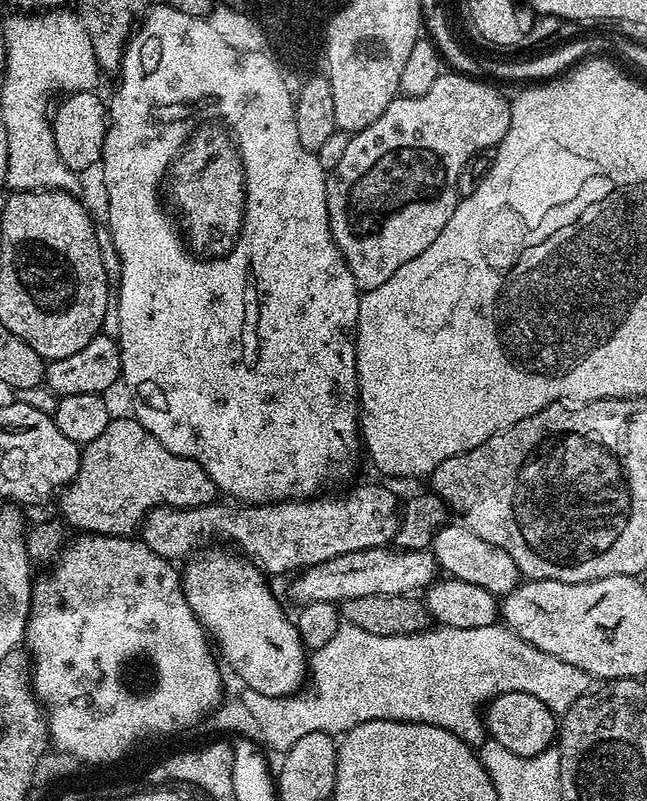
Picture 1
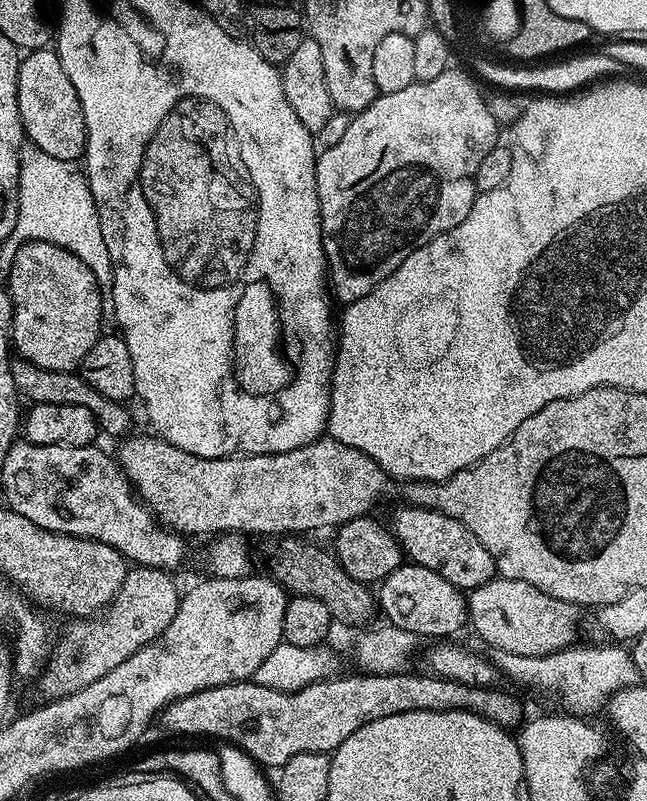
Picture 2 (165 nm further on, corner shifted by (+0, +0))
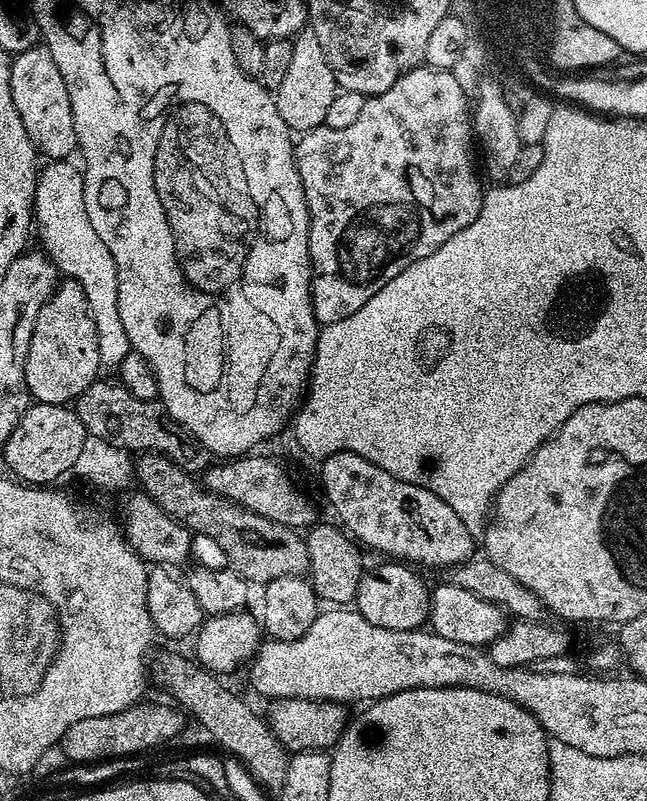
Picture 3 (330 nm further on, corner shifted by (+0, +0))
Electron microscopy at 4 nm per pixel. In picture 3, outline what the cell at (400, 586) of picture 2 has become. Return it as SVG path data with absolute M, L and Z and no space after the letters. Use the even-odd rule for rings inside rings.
M380 562L377 568L369 567L360 579L354 601L355 611L366 618L374 626L382 626L382 630L420 630L425 627L428 619L428 602L430 599L429 585L424 585L424 580L419 576L415 567L404 562Z

